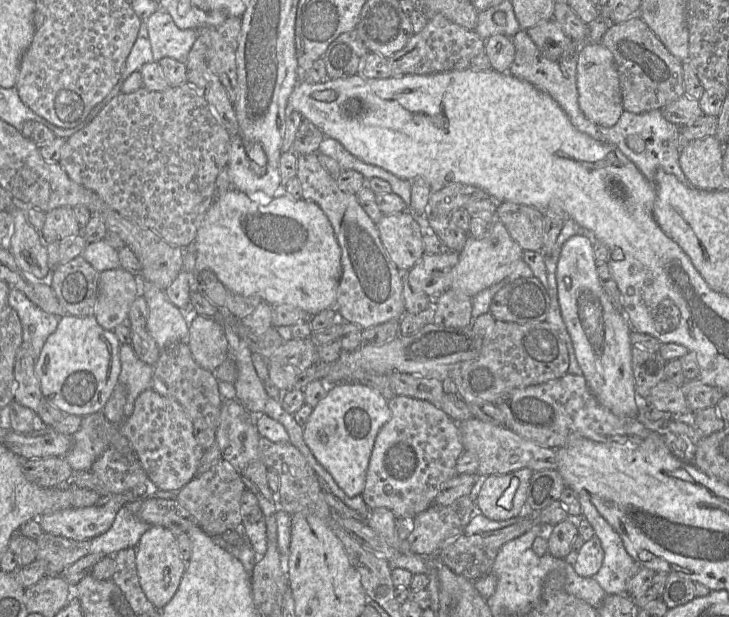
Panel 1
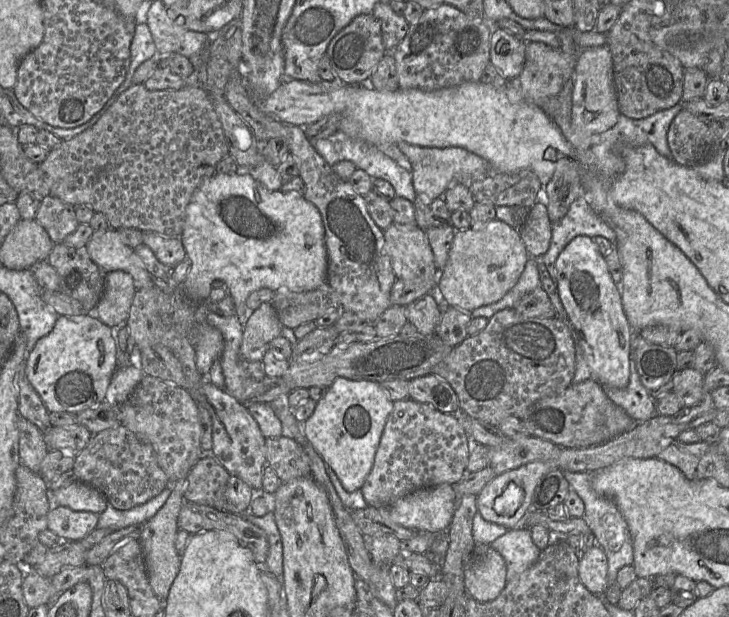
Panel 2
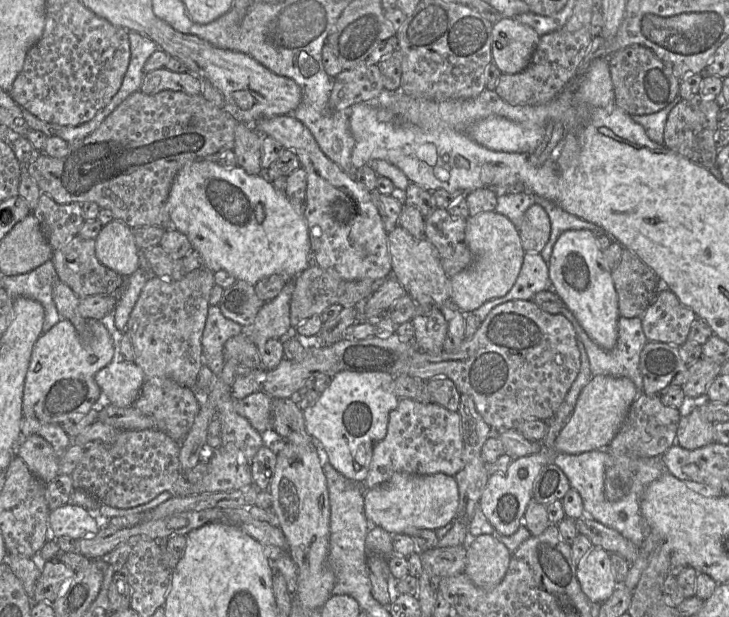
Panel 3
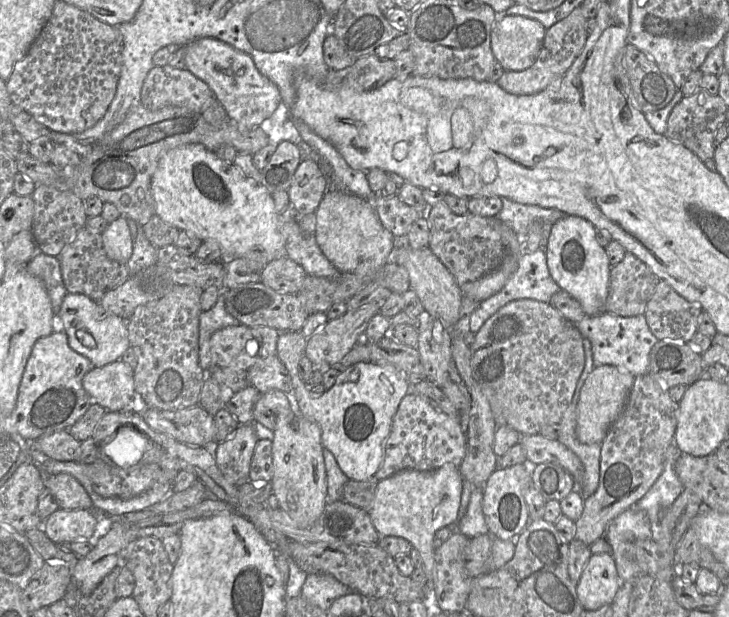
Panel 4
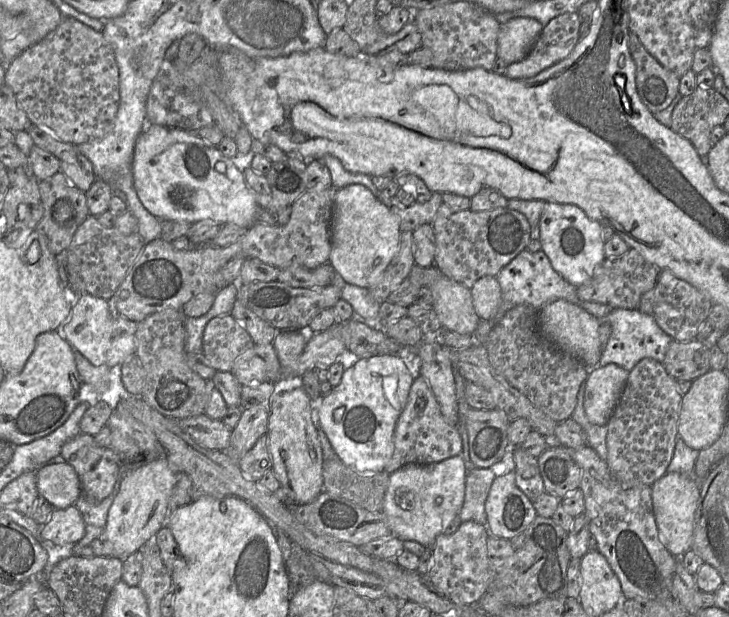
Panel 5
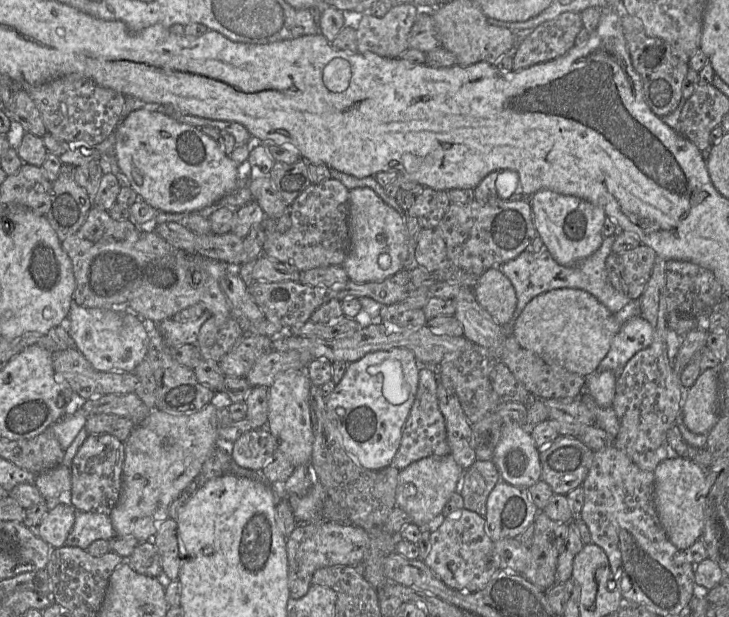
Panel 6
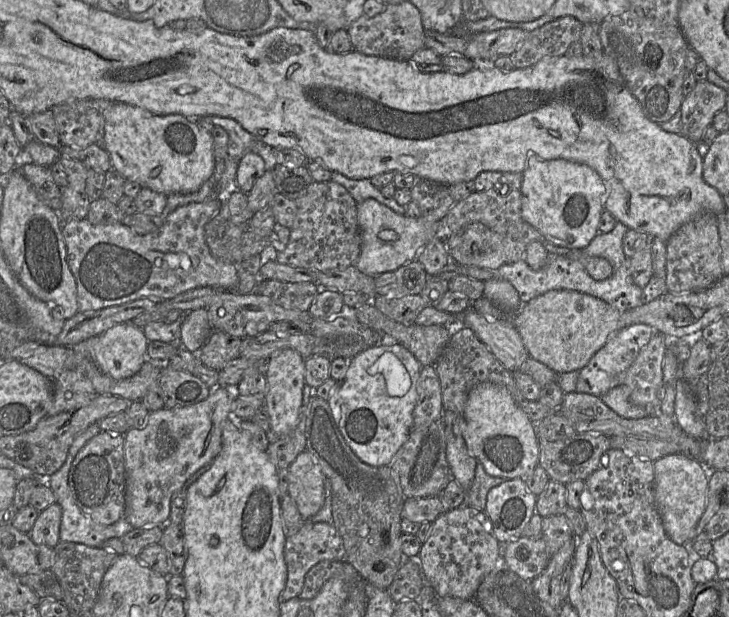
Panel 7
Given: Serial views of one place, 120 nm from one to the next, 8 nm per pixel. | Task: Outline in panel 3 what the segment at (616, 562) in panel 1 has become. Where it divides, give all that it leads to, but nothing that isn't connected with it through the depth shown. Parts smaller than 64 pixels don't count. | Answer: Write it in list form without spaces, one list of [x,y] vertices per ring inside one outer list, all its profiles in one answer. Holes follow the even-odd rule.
[[[606,447],[581,454],[555,453],[553,463],[565,473],[571,488],[580,494],[586,515],[591,515],[594,520],[618,531],[637,547],[640,547],[650,533],[640,511],[642,496],[646,487],[668,470],[661,456],[638,459],[637,471],[629,492],[617,501],[608,501],[604,496],[604,477],[607,469],[613,465],[614,461],[615,458],[607,452]]]

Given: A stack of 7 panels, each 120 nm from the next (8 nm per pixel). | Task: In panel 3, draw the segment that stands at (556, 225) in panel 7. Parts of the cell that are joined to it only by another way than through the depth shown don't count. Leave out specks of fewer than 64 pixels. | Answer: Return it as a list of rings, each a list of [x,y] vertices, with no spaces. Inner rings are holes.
[[[587,229],[567,230],[560,234],[548,264],[555,293],[572,312],[592,341],[603,349],[615,347],[618,339],[618,297],[611,270],[598,247],[595,234]]]

